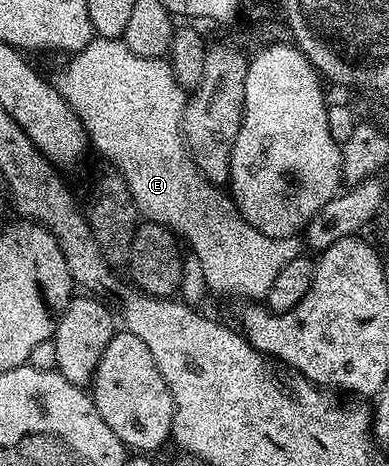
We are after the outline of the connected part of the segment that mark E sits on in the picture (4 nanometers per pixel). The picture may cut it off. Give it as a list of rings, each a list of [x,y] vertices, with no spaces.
[[[94,35],[84,50],[70,60],[73,61],[66,66],[65,73],[55,80],[55,87],[80,118],[81,125],[89,134],[90,145],[113,160],[112,167],[127,182],[138,213],[148,223],[161,224],[176,234],[187,248],[189,243],[188,251],[199,258],[203,278],[212,295],[264,301],[279,270],[283,270],[291,258],[302,255],[302,241],[297,236],[275,238],[255,230],[251,222],[243,219],[232,199],[226,193],[224,196],[218,185],[209,183],[202,176],[181,135],[181,115],[187,92],[175,78],[173,65],[165,58],[143,58],[135,54],[126,46],[124,39],[112,40],[99,35]]]

